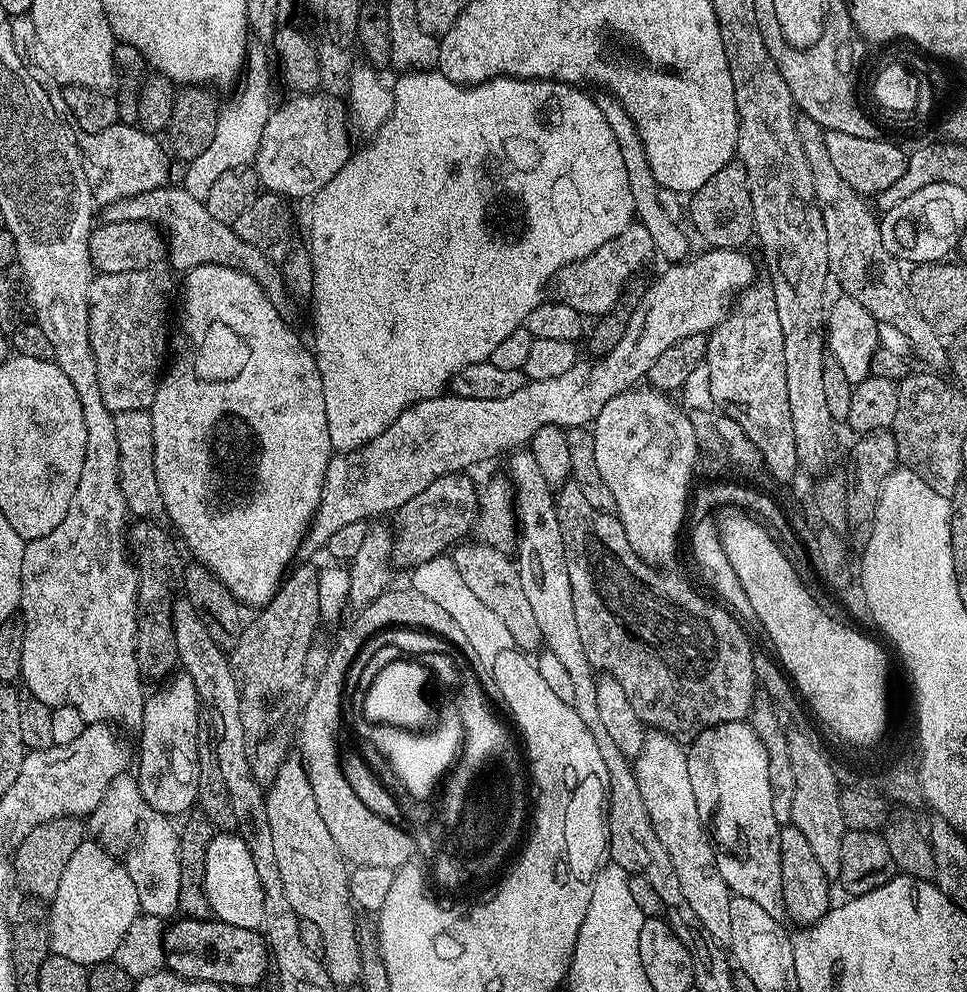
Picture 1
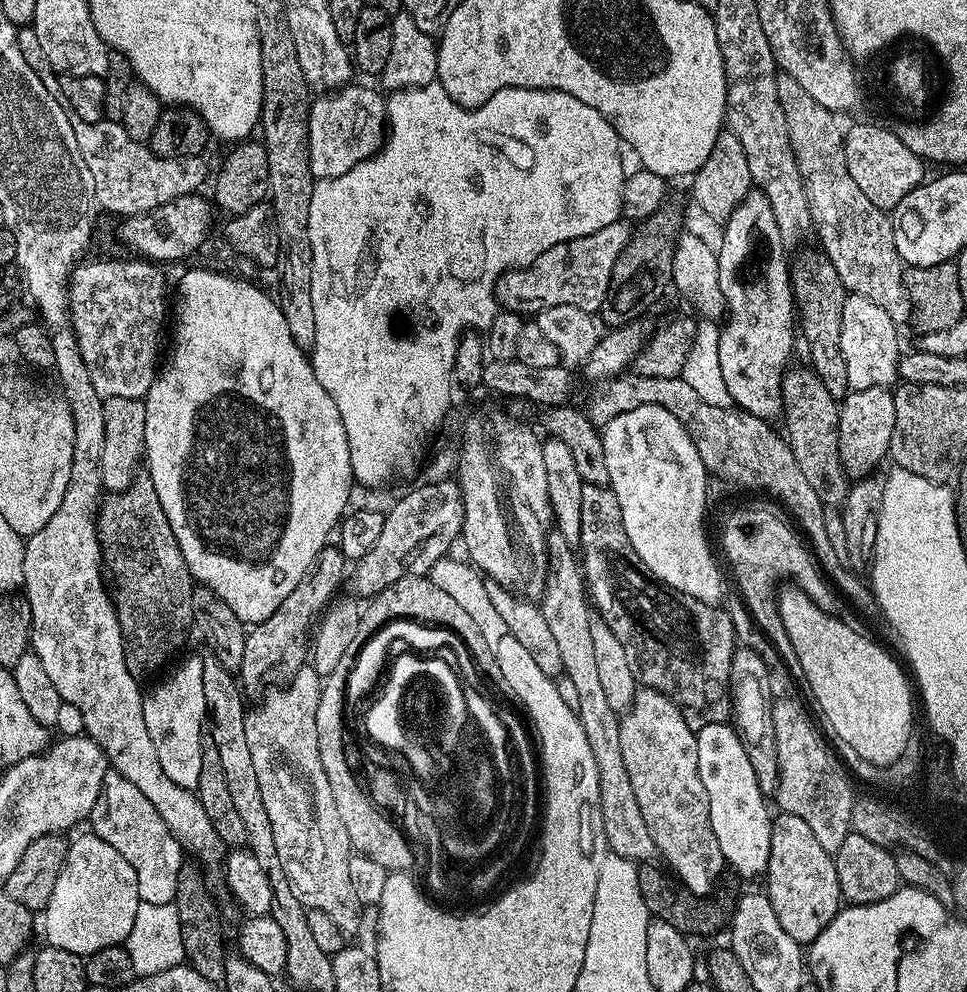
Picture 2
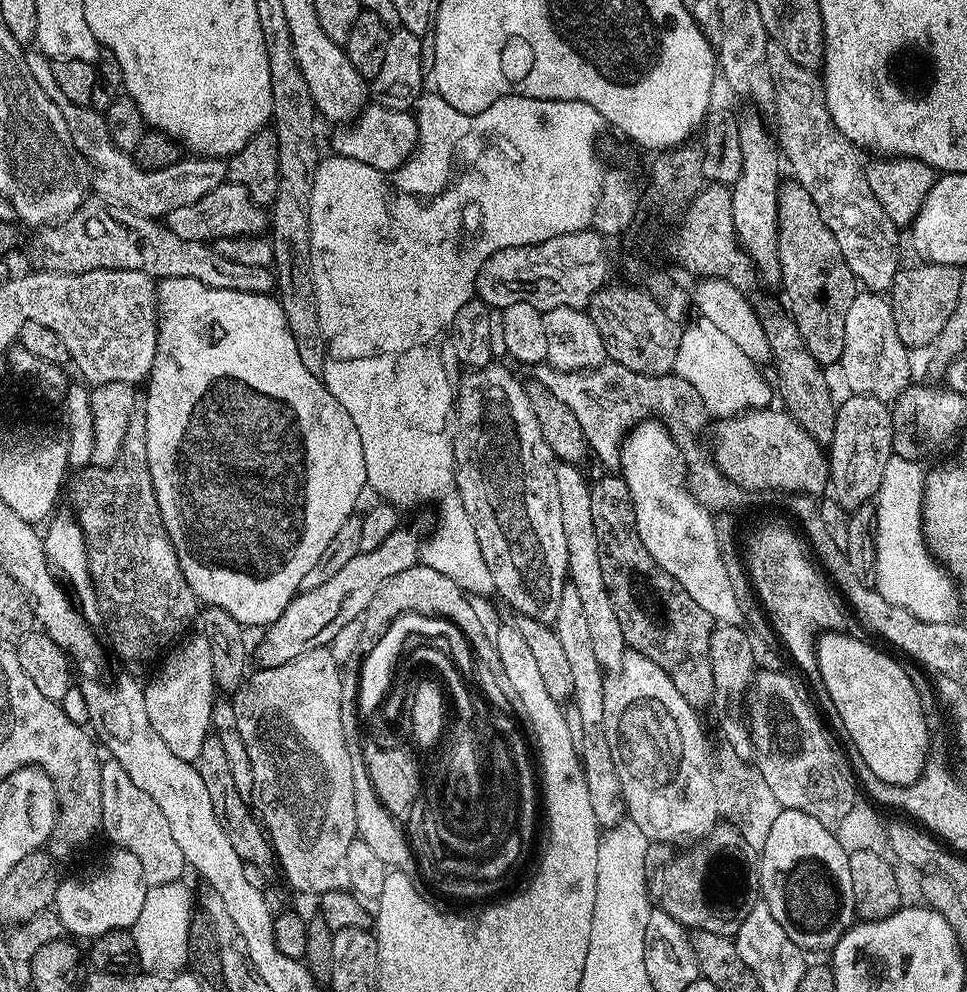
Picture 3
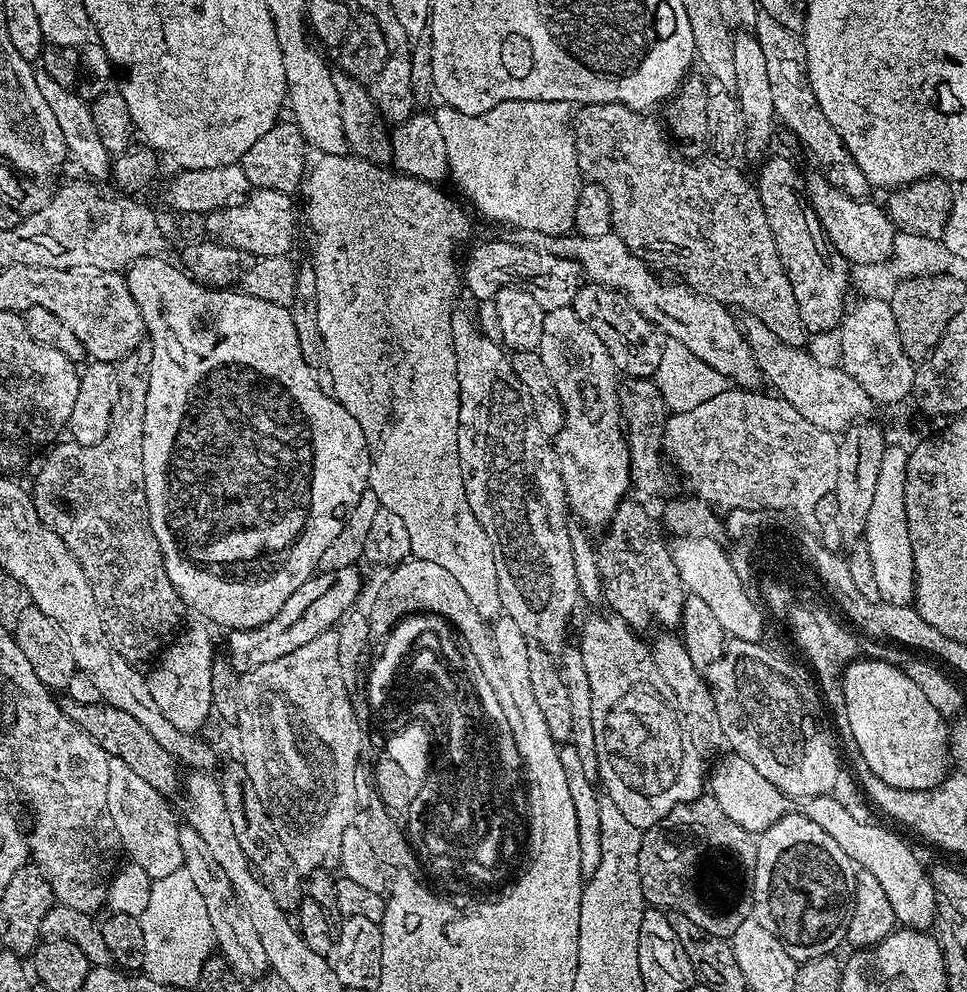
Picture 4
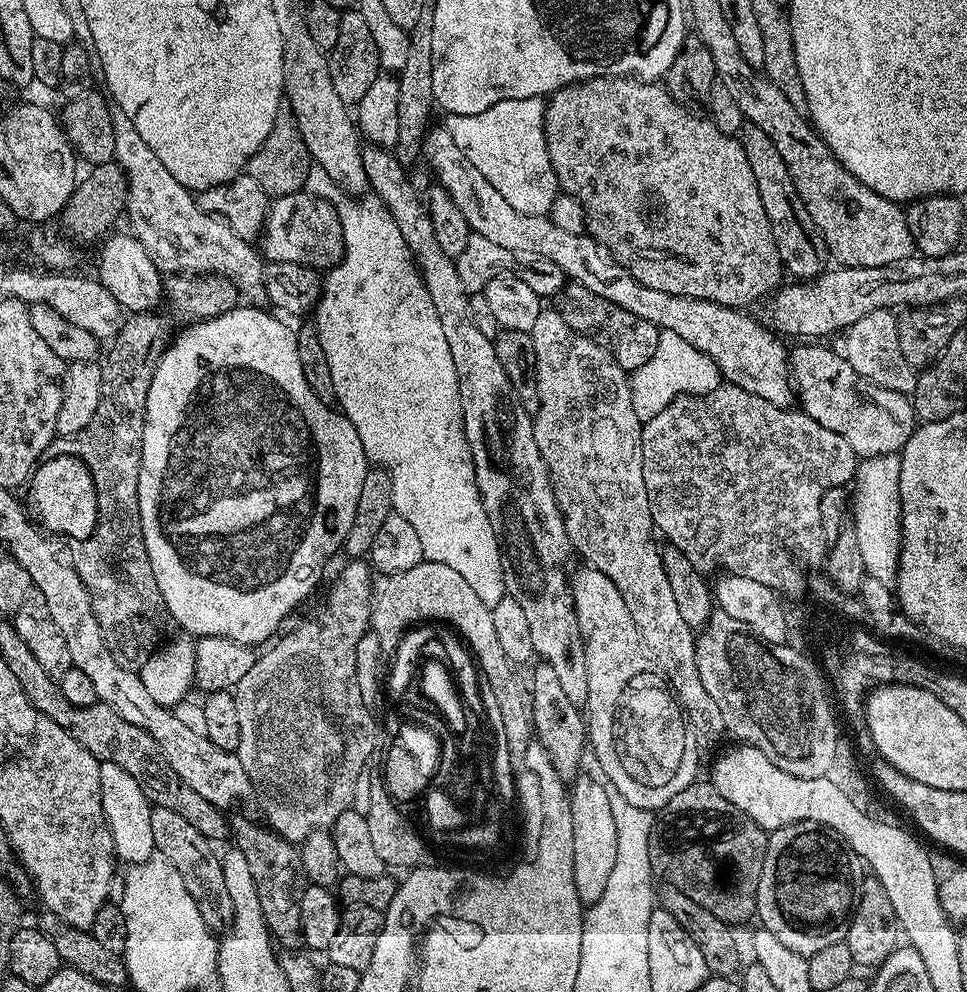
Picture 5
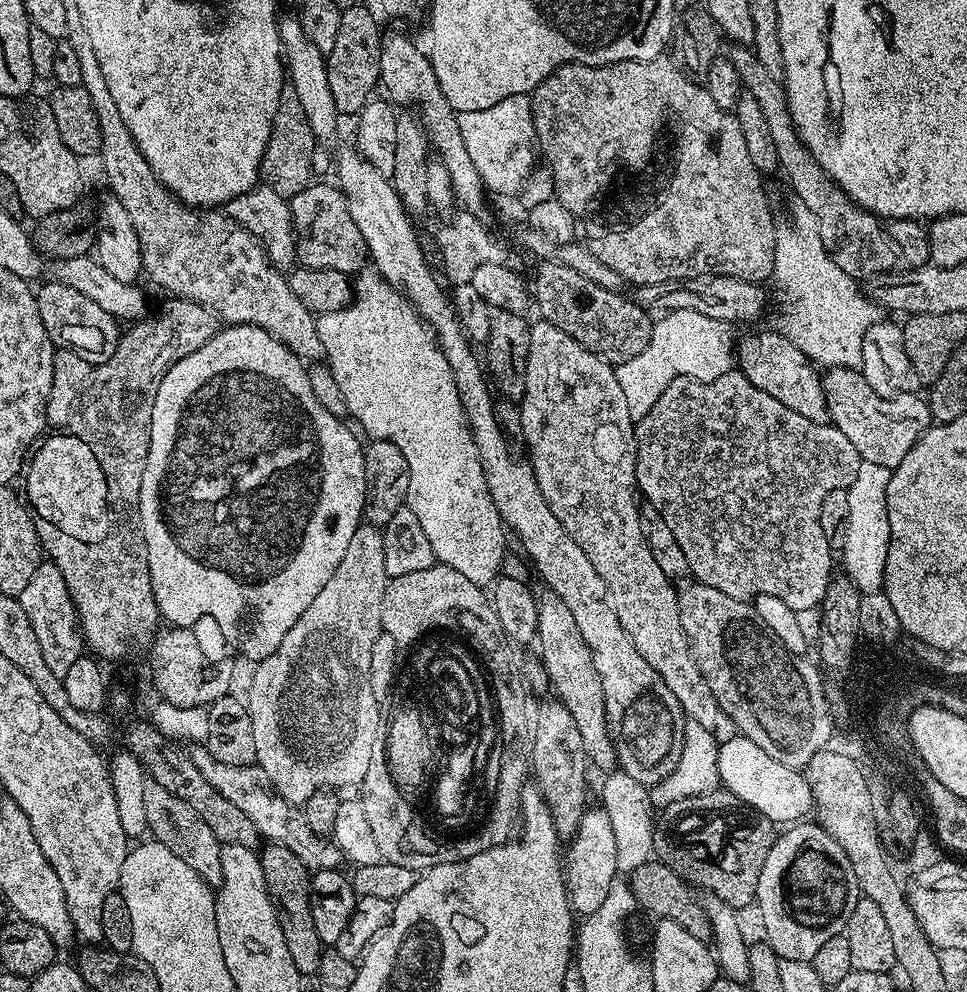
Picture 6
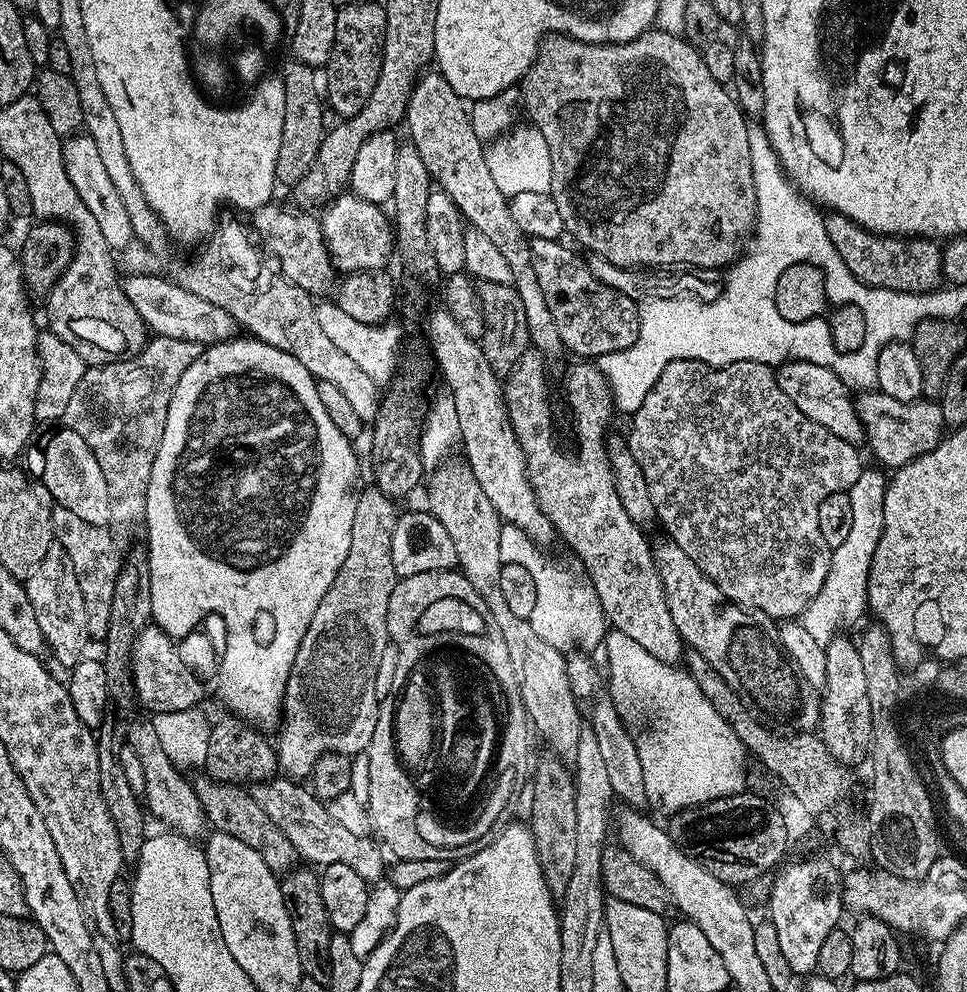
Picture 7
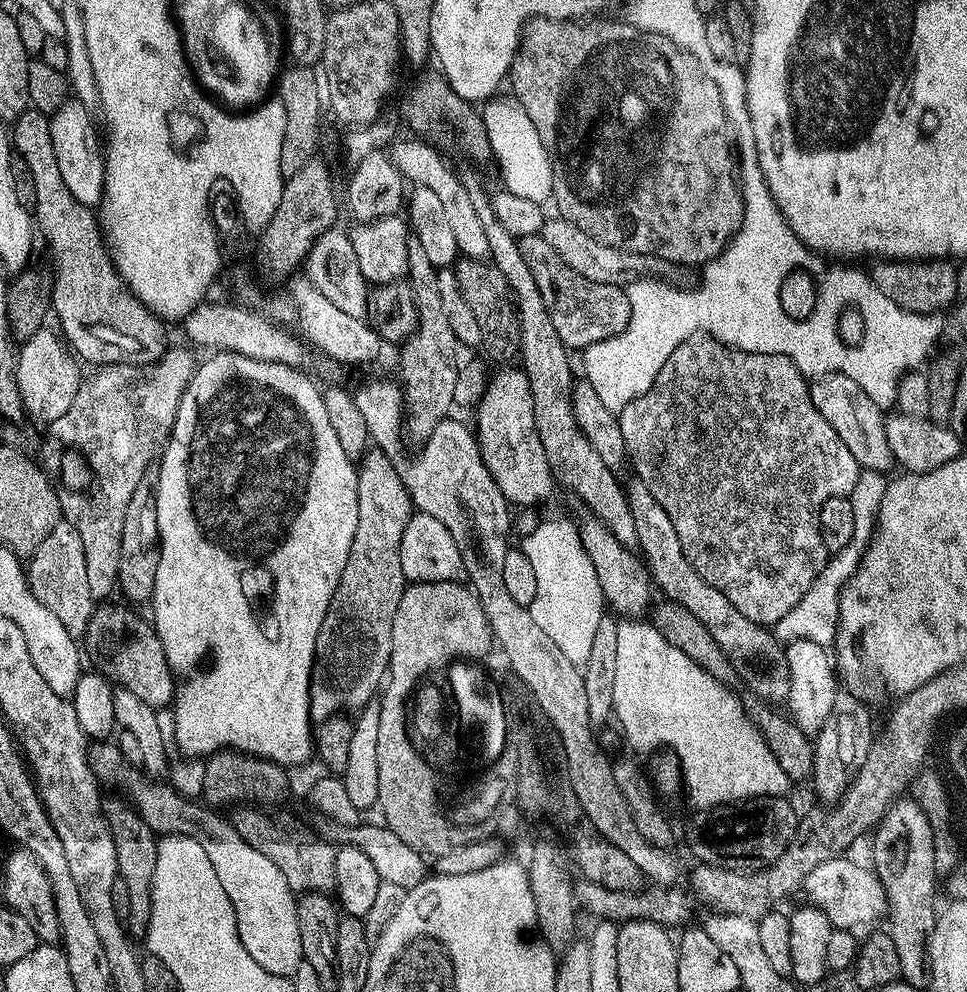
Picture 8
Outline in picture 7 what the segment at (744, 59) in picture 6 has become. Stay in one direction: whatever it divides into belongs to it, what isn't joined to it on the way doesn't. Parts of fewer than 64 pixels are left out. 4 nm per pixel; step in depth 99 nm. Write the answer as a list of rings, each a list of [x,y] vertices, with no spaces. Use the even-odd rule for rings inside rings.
[[[841,212],[825,215],[824,225],[826,234],[830,234],[830,242],[834,242],[834,250],[838,250],[842,262],[846,262],[846,270],[850,270],[850,274],[862,283],[895,292],[930,292],[941,287],[944,280],[942,248],[935,239],[880,236],[855,224]]]

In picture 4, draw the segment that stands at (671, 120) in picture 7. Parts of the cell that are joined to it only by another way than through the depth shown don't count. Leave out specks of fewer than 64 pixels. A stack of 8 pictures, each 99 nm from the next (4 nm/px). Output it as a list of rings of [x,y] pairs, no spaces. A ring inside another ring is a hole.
[[[625,104],[583,105],[575,113],[574,131],[576,133],[576,153],[578,154],[581,177],[585,181],[602,186],[602,190],[606,190],[606,194],[610,198],[612,231],[618,234],[618,238],[622,238],[622,242],[626,242],[626,246],[630,246],[630,250],[634,254],[638,254],[638,258],[642,258],[642,262],[649,264],[657,273],[671,274],[679,283],[688,285],[692,291],[697,292],[700,296],[710,298],[732,310],[741,308],[741,313],[758,318],[758,322],[762,322],[767,328],[774,330],[774,334],[778,334],[778,338],[784,344],[789,344],[794,348],[805,347],[806,333],[802,318],[798,314],[798,302],[794,302],[794,286],[790,286],[790,278],[786,278],[786,270],[780,261],[778,246],[774,242],[774,234],[770,230],[770,222],[766,222],[766,214],[762,210],[762,202],[756,192],[756,185],[749,177],[747,180],[738,169],[731,168],[728,164],[719,164],[716,160],[708,160],[709,158],[696,158],[693,160],[681,158],[674,151],[661,121],[659,124],[652,117],[652,114],[636,112],[634,109],[626,107]]]

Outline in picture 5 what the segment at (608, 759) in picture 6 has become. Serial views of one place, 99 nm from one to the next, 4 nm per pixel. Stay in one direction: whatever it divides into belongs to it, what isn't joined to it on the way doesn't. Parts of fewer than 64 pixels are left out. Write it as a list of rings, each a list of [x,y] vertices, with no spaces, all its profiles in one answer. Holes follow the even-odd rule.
[[[368,146],[364,148],[362,160],[366,166],[366,176],[375,195],[379,196],[383,204],[390,210],[390,214],[394,218],[394,222],[398,222],[398,230],[402,230],[402,238],[406,242],[412,258],[416,262],[420,275],[424,278],[426,290],[430,290],[430,302],[434,302],[434,311],[438,313],[438,318],[442,321],[442,331],[446,342],[450,346],[450,354],[454,357],[454,366],[458,374],[458,386],[460,387],[460,401],[462,402],[462,410],[464,411],[464,437],[468,443],[468,449],[472,452],[472,465],[474,466],[474,474],[476,475],[476,485],[480,491],[482,498],[482,506],[486,510],[486,514],[490,518],[490,522],[494,526],[497,536],[500,537],[500,551],[504,558],[504,591],[507,595],[513,596],[518,602],[518,606],[522,606],[522,611],[526,613],[526,619],[530,621],[530,638],[534,642],[534,650],[536,656],[542,658],[543,663],[554,666],[554,671],[561,682],[563,690],[570,698],[570,702],[574,702],[578,706],[584,706],[588,703],[588,691],[586,690],[586,654],[584,653],[584,643],[582,642],[582,634],[578,630],[578,614],[574,610],[574,602],[572,601],[572,589],[570,587],[570,576],[564,567],[568,564],[568,555],[573,555],[574,549],[572,543],[568,541],[566,534],[566,526],[564,519],[560,513],[560,507],[556,501],[556,495],[552,489],[552,479],[548,473],[546,462],[542,458],[542,454],[538,450],[538,442],[534,442],[534,426],[532,425],[533,413],[529,412],[526,405],[518,398],[518,394],[514,390],[514,386],[510,382],[510,378],[506,374],[506,370],[502,366],[502,362],[496,353],[496,346],[493,340],[486,338],[486,334],[482,334],[482,330],[478,330],[478,326],[474,326],[474,318],[470,310],[470,293],[466,290],[466,286],[462,286],[462,281],[458,279],[458,270],[456,269],[456,261],[443,253],[441,246],[434,234],[431,216],[428,213],[427,203],[422,196],[416,193],[414,185],[408,181],[409,169],[405,165],[400,164],[396,155],[393,155],[389,149]]]

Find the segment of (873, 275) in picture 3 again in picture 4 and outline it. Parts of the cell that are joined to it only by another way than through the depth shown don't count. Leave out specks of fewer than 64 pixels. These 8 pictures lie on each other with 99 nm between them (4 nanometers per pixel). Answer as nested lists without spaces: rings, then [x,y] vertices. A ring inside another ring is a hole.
[[[757,11],[754,31],[758,38],[758,46],[762,46],[762,55],[766,58],[766,71],[770,77],[770,91],[774,94],[774,110],[777,121],[792,131],[792,136],[812,155],[812,160],[820,168],[825,168],[827,179],[841,188],[848,196],[864,198],[869,195],[870,185],[867,178],[858,170],[851,154],[846,150],[838,130],[826,122],[826,114],[822,114],[822,106],[818,106],[818,98],[814,98],[814,90],[810,86],[808,67],[806,66],[806,50],[804,41],[797,33],[786,30],[782,22],[770,18],[770,14]]]

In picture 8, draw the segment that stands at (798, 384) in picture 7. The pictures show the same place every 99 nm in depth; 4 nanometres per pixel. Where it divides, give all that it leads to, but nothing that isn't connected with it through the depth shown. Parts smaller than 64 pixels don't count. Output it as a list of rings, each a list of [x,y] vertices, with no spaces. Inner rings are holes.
[[[831,372],[813,379],[810,391],[818,414],[822,414],[822,418],[826,418],[830,426],[834,426],[834,434],[838,434],[842,442],[846,442],[846,450],[854,454],[861,469],[869,468],[875,472],[891,473],[894,461],[890,442],[886,438],[886,426],[884,425],[886,416],[882,409],[872,401],[870,394],[866,394],[862,386],[854,382],[854,378],[846,378],[846,374],[841,372]]]

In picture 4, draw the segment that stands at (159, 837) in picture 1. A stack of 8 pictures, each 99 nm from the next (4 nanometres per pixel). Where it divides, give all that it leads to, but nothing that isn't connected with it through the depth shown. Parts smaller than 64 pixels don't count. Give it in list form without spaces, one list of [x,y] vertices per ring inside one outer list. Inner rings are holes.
[[[109,759],[106,778],[106,820],[112,823],[124,852],[131,863],[149,878],[169,876],[181,867],[180,844],[176,837],[176,825],[172,822],[169,801],[154,790],[148,782],[142,782],[130,766],[121,760]]]

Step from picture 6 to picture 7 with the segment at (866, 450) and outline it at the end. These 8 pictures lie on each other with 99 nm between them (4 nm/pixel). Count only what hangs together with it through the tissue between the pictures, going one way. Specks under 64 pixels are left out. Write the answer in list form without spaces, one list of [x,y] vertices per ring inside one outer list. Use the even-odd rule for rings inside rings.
[[[864,390],[859,393],[855,406],[864,427],[867,447],[872,447],[873,454],[881,460],[879,463],[888,470],[898,469],[934,450],[934,446],[938,446],[946,435],[939,403],[928,398],[898,402],[898,398],[890,398],[882,391]]]

